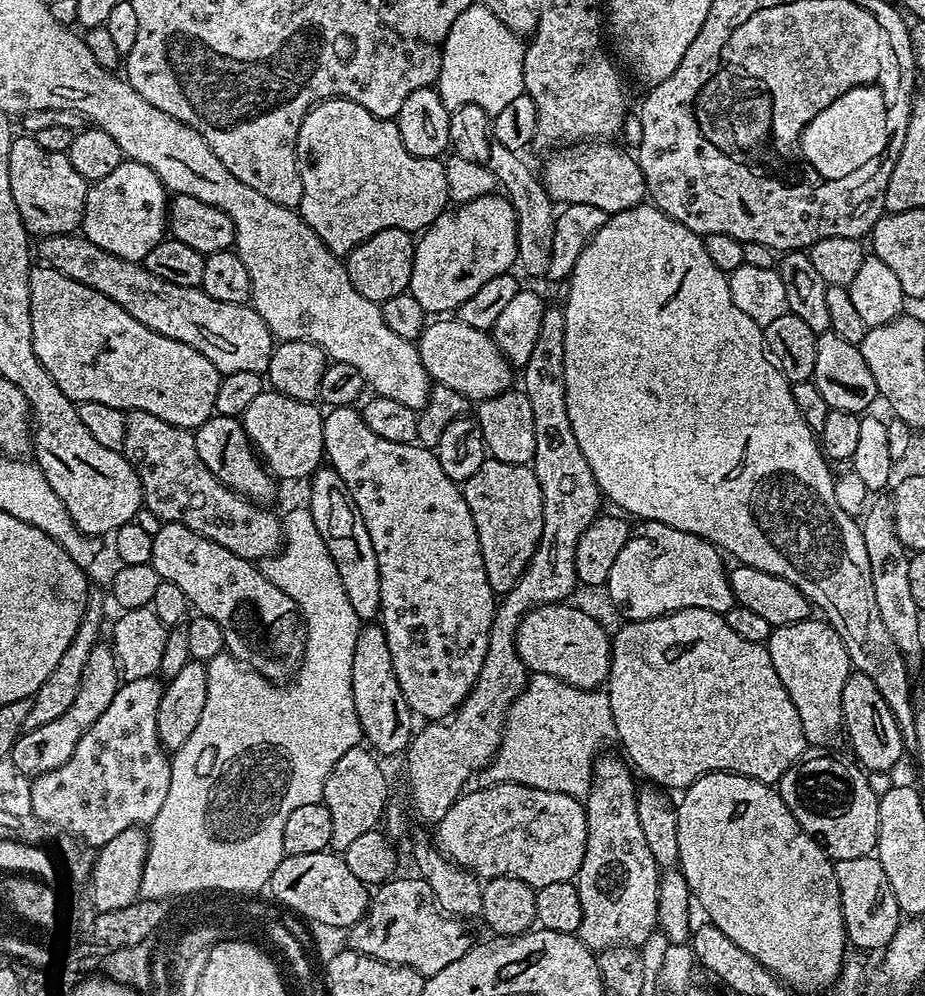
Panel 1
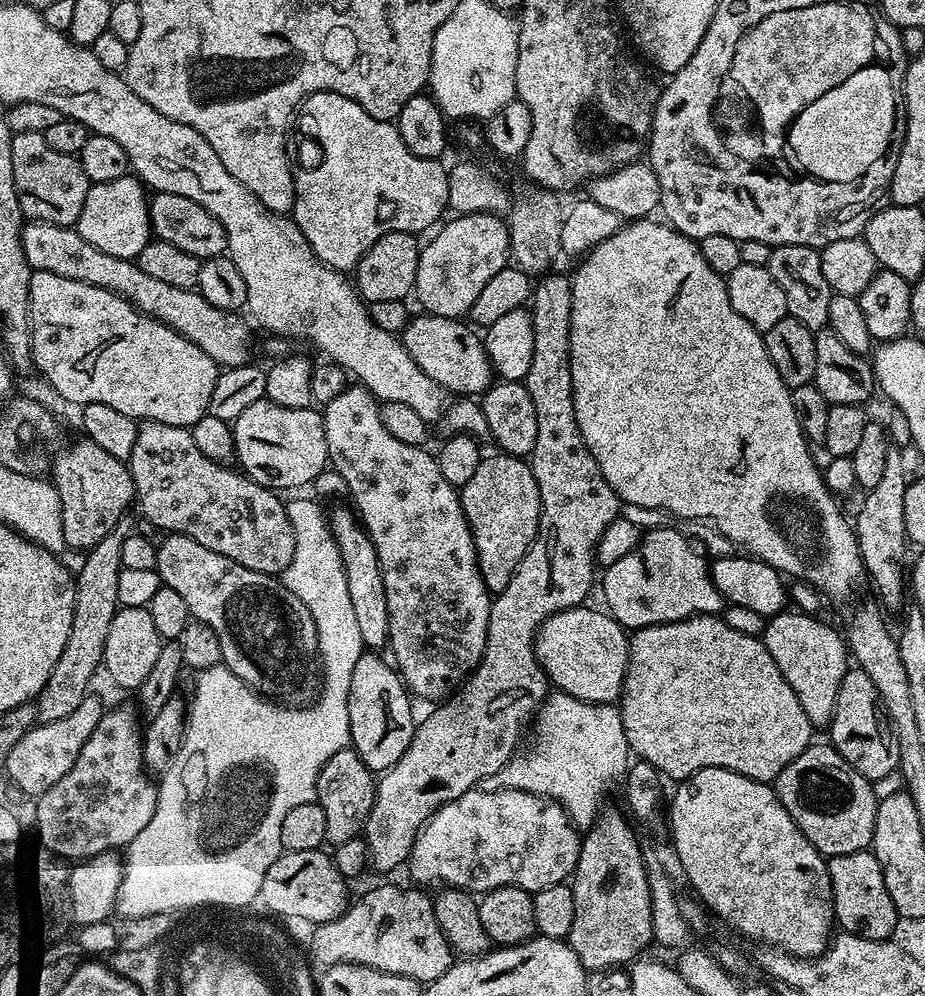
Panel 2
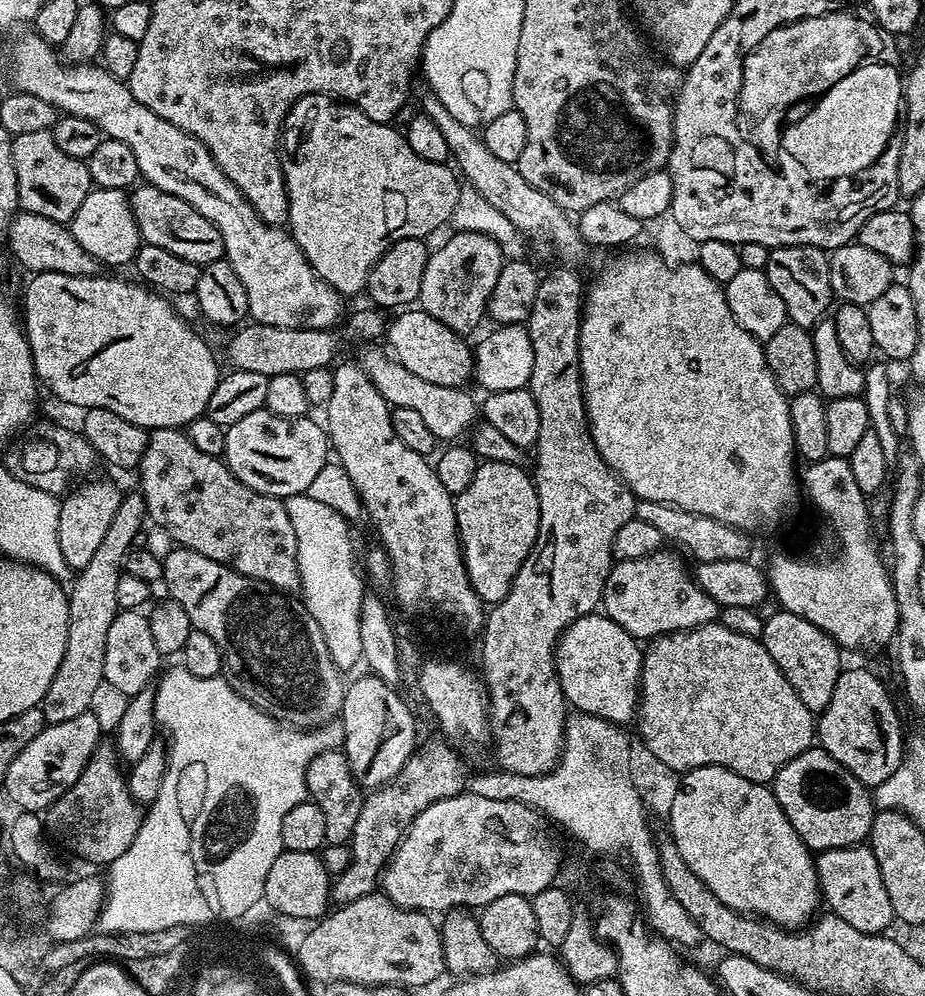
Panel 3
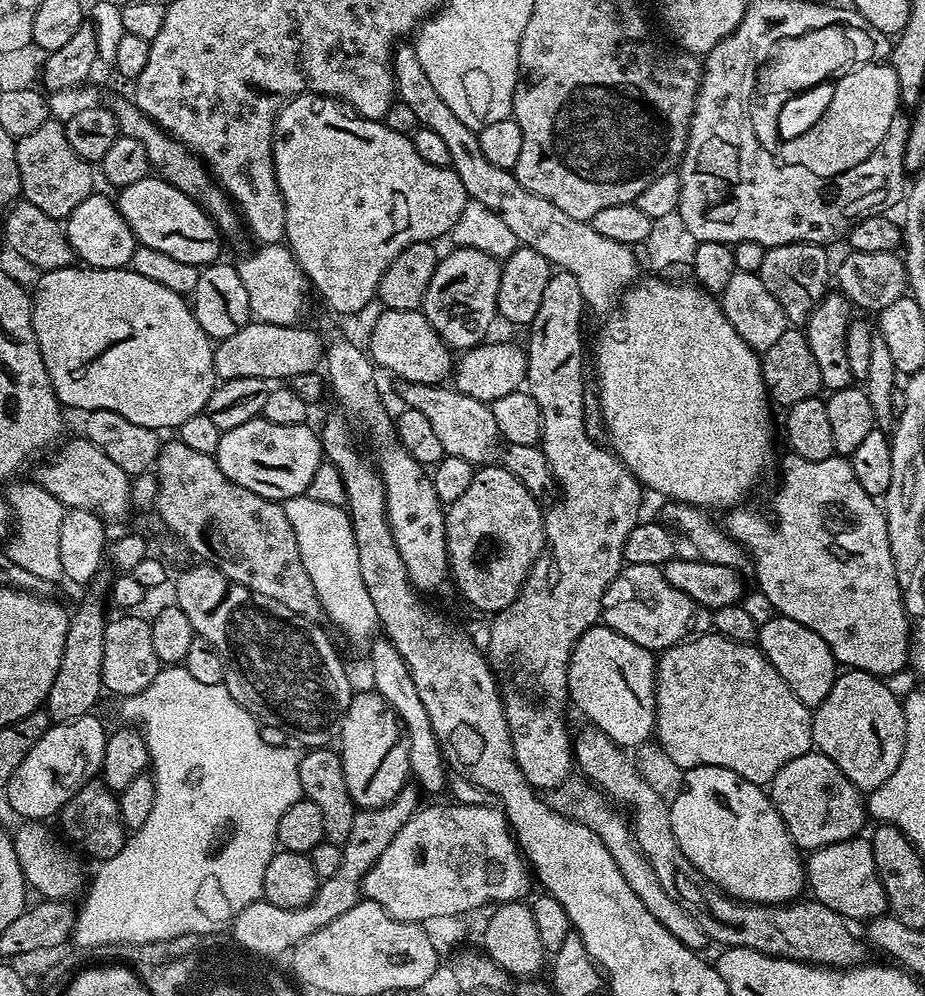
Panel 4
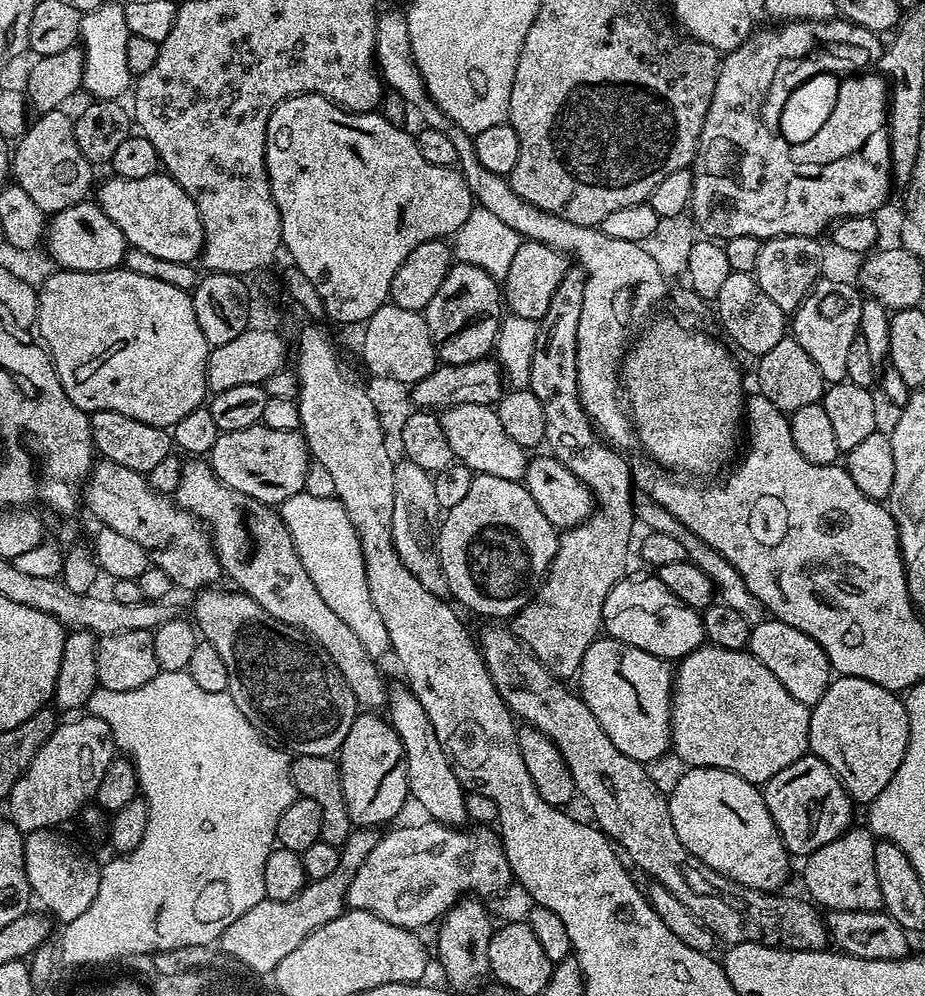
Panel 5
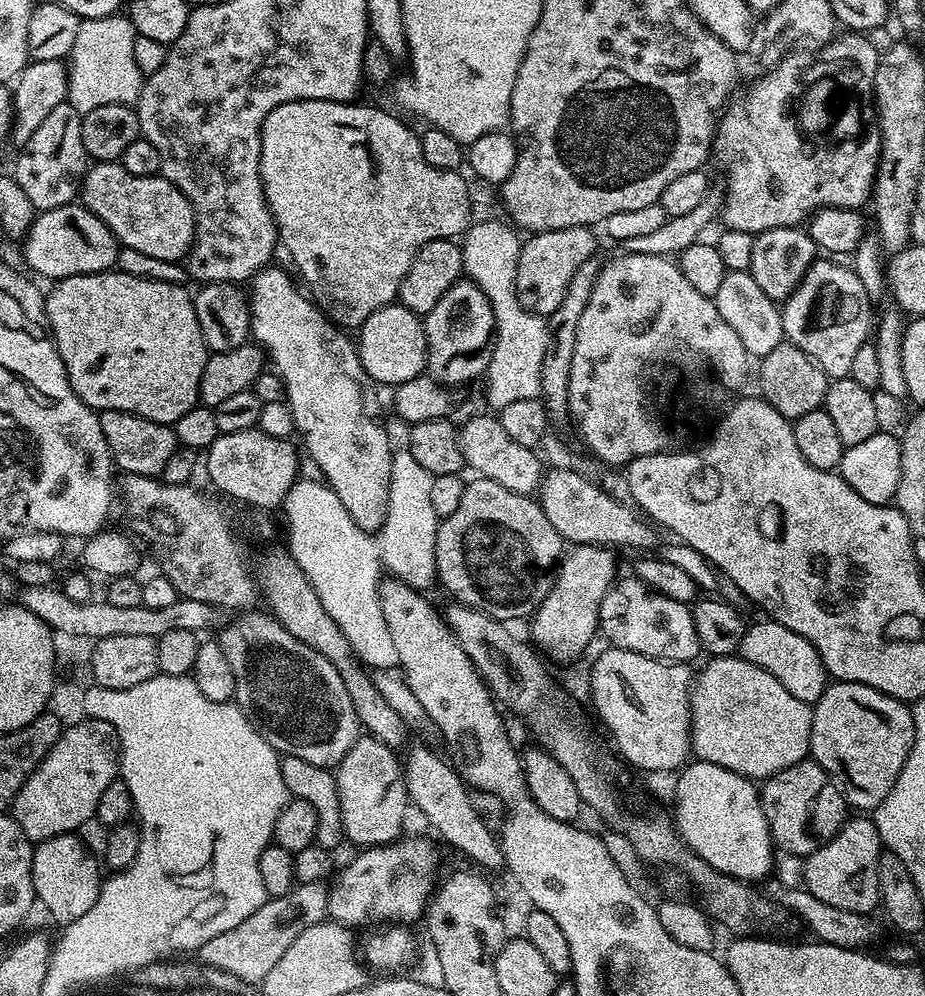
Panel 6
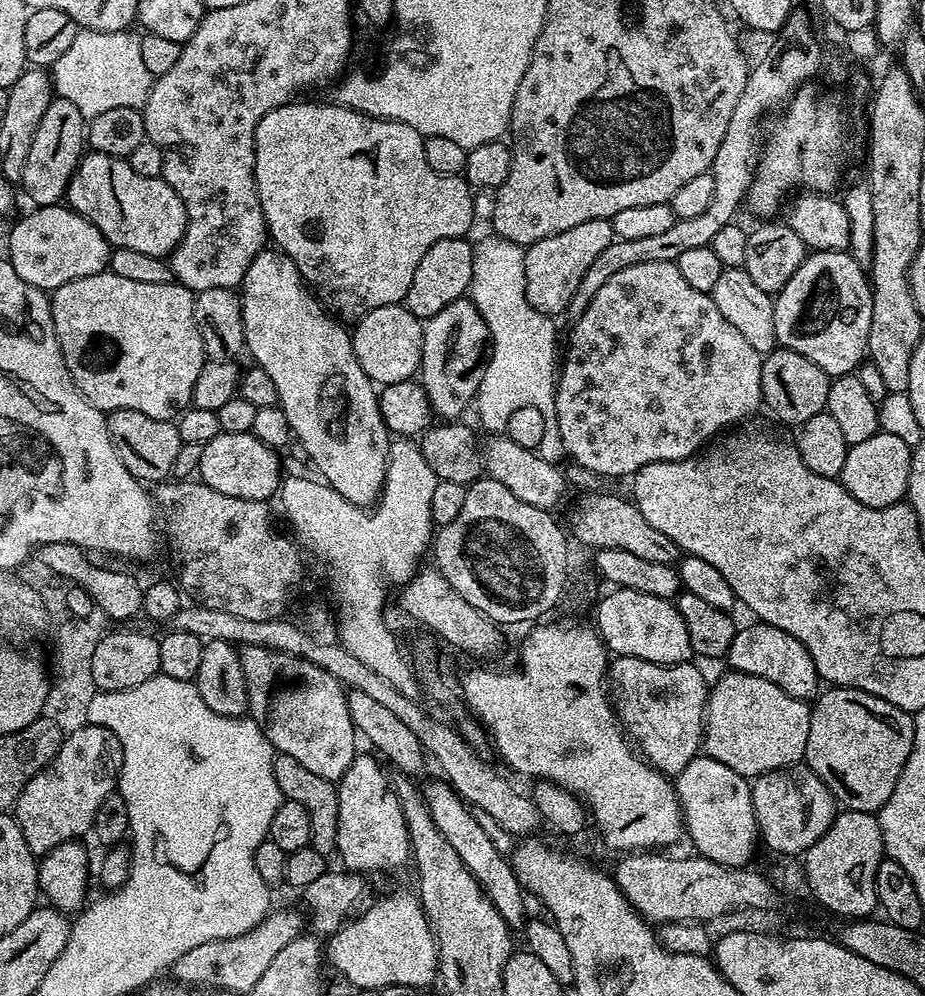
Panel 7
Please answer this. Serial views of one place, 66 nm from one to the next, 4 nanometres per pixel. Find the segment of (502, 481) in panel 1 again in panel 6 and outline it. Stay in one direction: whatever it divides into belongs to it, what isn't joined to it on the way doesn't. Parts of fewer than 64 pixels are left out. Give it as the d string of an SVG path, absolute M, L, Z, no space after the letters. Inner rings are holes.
M472 478L465 483L458 510L439 521L436 530L436 574L439 583L444 583L445 590L459 603L485 612L495 620L513 622L523 616L524 619L531 617L546 598L565 548L565 541L561 540L558 530L550 526L550 518L546 518L539 499L506 490L506 486L493 480Z

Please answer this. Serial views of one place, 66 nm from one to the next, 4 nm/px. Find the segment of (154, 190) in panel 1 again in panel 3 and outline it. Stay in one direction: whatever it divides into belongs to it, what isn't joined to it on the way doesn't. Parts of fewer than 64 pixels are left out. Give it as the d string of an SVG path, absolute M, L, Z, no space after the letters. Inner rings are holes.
M93 187L90 194L86 194L86 202L78 206L78 214L70 221L74 238L82 245L82 250L90 254L101 265L128 264L136 258L136 251L141 246L140 231L132 213L132 202L129 193L122 188Z

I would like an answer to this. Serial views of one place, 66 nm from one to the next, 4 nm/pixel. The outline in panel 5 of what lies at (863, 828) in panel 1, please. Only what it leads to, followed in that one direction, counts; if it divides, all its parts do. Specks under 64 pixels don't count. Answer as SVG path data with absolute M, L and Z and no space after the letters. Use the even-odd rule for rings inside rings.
M806 754L798 758L798 762L786 766L786 770L778 770L774 778L762 785L762 791L766 810L770 810L770 818L774 818L774 826L784 847L793 857L808 857L814 850L826 846L826 842L834 842L834 838L847 832L853 823L852 797L830 766L817 756Z

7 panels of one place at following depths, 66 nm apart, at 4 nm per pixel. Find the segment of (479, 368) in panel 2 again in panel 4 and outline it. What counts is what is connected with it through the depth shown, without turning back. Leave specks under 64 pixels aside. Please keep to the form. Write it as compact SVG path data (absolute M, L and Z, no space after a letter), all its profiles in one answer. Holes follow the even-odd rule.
M394 310L381 311L376 325L372 328L372 337L366 343L366 351L377 369L393 372L401 376L401 381L410 384L439 385L453 375L454 356L444 339L430 326L423 311Z

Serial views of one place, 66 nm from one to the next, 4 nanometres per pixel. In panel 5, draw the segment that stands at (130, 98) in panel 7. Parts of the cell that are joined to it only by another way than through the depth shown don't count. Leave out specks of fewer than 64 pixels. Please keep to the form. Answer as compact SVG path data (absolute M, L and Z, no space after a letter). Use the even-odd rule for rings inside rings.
M105 2L94 10L83 13L80 17L79 43L84 50L84 82L83 91L89 92L89 97L98 100L115 100L123 97L123 92L133 87L134 77L126 66L126 42L128 27L124 4Z

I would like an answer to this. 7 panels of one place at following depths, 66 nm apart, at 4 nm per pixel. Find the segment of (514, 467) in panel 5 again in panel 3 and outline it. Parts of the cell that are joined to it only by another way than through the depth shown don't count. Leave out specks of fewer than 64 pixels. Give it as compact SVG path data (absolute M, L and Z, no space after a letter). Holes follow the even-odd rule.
M376 346L365 347L368 349L365 350L364 357L359 357L358 363L364 367L366 374L372 379L382 398L386 398L389 406L418 410L419 416L426 422L426 426L430 426L430 430L440 442L456 442L463 432L473 431L478 420L478 404L477 401L476 404L472 401L468 390L434 386L434 382L426 382L423 378L418 378L418 374L410 374L410 370L402 367L383 347L382 349L372 347Z

